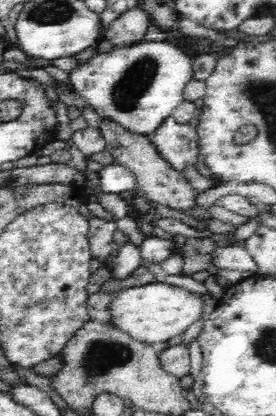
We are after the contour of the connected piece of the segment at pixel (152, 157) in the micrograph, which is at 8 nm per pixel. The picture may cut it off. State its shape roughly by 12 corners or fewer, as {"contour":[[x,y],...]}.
{"contour":[[106,116],[99,126],[115,162],[150,204],[196,206],[196,191],[150,136]]}

